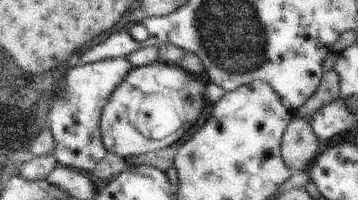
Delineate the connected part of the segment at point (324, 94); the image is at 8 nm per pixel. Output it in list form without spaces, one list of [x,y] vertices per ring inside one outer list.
[[[334,69],[324,71],[316,91],[306,99],[306,103],[298,111],[292,113],[292,119],[306,119],[306,121],[310,121],[312,115],[320,107],[324,107],[324,105],[332,103],[334,99],[338,99],[338,95],[340,95],[340,77],[338,77],[338,73]]]

